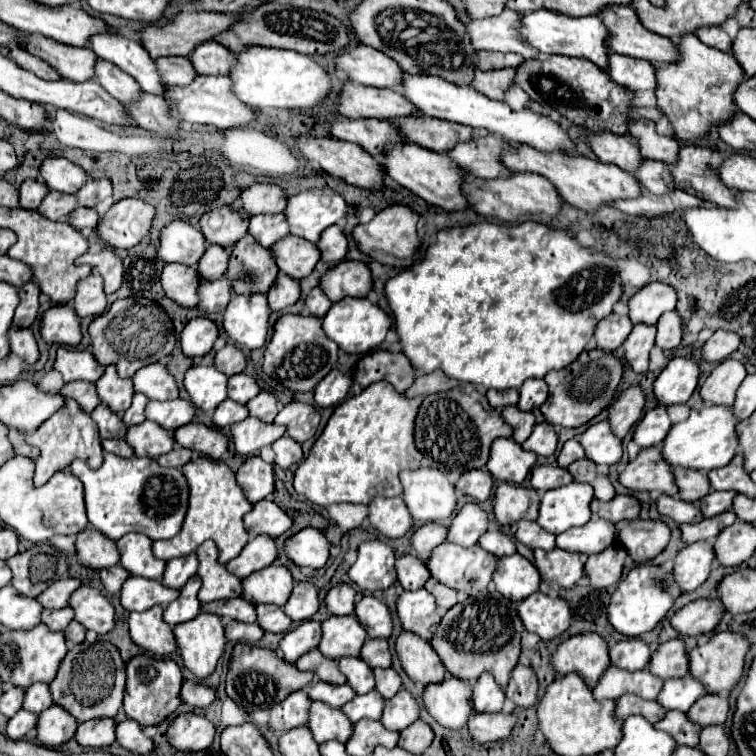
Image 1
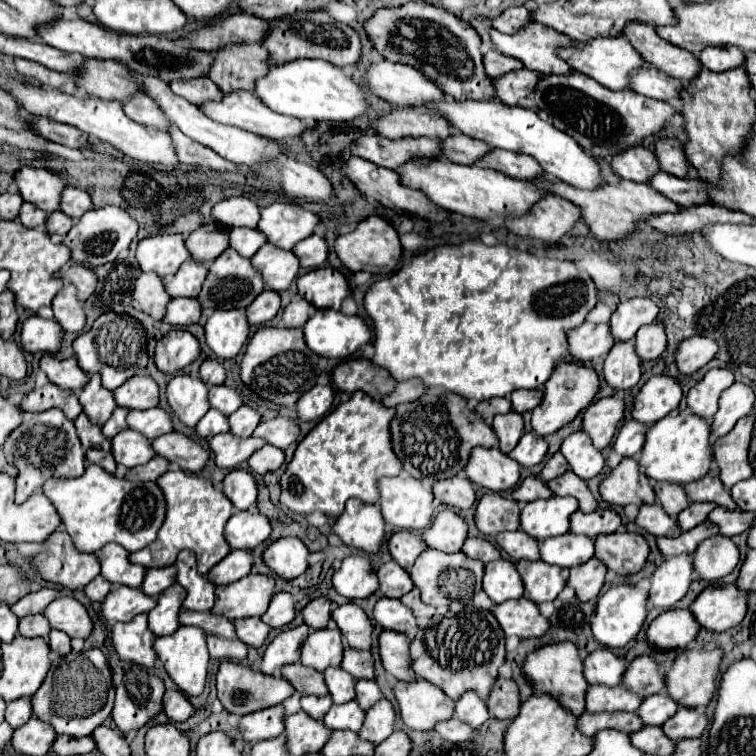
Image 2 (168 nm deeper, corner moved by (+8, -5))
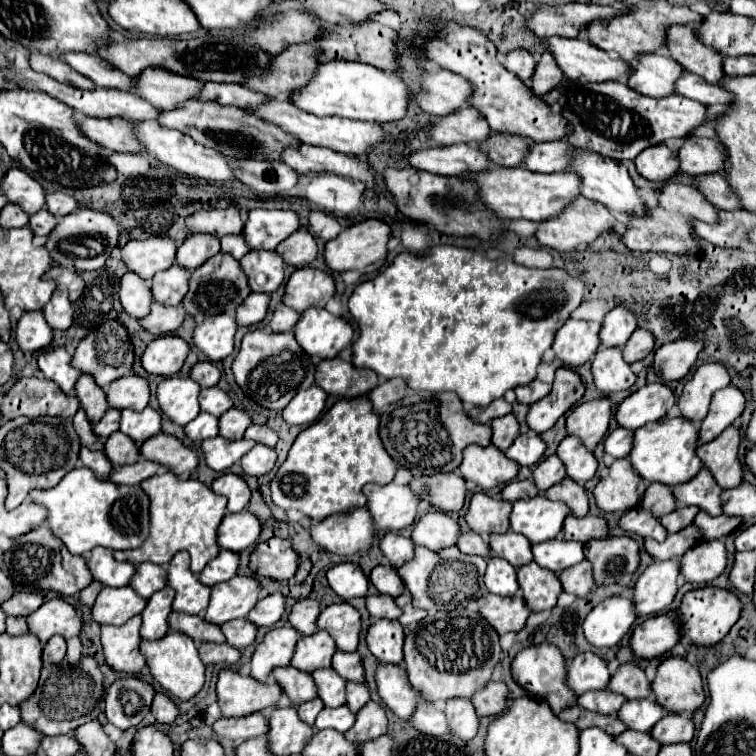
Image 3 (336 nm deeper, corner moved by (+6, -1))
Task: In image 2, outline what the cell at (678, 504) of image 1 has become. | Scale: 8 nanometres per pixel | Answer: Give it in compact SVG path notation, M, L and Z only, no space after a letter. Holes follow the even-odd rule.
M658 503L654 505L642 505L638 517L634 519L638 527L652 533L654 537L678 537L682 531L678 529L678 523L674 517L662 511Z

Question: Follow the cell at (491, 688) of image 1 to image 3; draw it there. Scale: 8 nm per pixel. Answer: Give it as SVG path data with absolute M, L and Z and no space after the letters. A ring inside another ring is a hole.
M462 697L448 699L444 711L448 715L448 723L454 735L462 739L472 739L478 733L480 717L476 715L476 709L470 699L462 699Z

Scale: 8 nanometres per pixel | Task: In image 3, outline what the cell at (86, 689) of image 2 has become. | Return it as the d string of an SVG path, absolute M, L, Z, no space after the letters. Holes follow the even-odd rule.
M84 655L78 665L46 665L42 669L42 677L38 689L20 705L22 721L38 729L42 735L64 735L74 733L80 725L88 721L96 721L100 715L98 703L106 699L104 691L104 675L100 671L98 661L92 655Z

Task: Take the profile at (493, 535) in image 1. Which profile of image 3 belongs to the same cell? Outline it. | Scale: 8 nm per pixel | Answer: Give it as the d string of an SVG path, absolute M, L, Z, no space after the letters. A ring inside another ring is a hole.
M470 531L470 533L462 533L458 539L458 549L466 555L480 555L480 557L490 557L490 547L484 541L484 537L480 537L478 533Z

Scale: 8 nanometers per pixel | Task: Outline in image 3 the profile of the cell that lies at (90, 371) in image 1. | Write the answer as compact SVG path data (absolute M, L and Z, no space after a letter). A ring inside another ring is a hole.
M48 349L44 353L40 353L38 357L38 367L40 371L46 375L46 379L52 379L54 383L58 383L58 387L64 393L74 391L74 385L78 381L78 377L82 375L82 371L72 369L70 367L70 355L66 349Z

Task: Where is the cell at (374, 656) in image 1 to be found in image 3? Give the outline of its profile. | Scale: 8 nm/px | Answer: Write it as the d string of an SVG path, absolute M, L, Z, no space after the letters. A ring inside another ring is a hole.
M336 651L332 657L332 667L346 679L346 681L364 681L364 665L362 665L362 657L358 651L354 653L344 653L344 651Z

